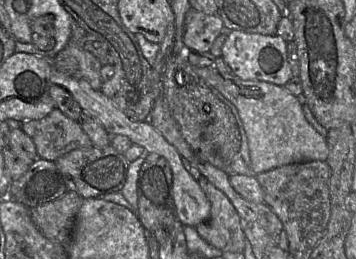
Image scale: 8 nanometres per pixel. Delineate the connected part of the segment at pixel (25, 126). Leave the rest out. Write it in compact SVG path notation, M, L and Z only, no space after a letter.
M56 107L41 119L20 123L20 128L32 139L38 157L44 160L54 162L72 150L92 146L89 137L82 130L78 121L70 119Z

